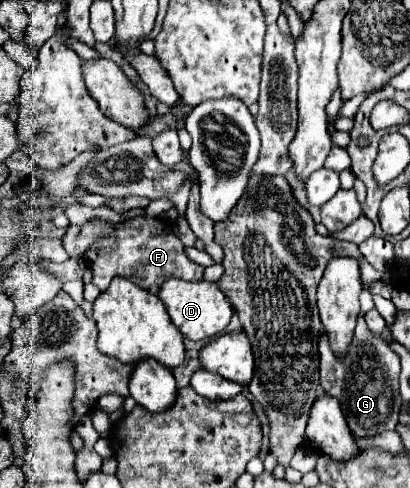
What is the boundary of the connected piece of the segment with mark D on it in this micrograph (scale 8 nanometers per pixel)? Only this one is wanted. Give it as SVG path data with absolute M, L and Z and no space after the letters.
M168 278L158 292L158 298L162 300L170 322L190 340L206 340L206 338L214 338L218 334L224 332L224 328L228 326L234 310L232 304L226 300L226 296L218 290L216 284L200 280L200 282L184 282L178 278Z

